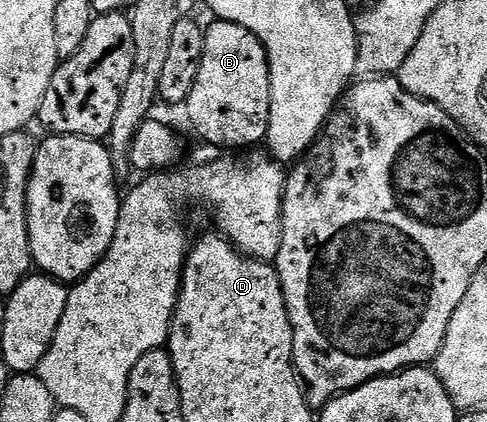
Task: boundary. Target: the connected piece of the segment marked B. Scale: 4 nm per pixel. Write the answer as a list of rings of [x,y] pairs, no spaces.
[[[217,19],[216,24],[208,24],[206,28],[206,50],[202,54],[202,66],[198,70],[198,82],[194,82],[194,90],[190,90],[190,98],[186,101],[188,108],[188,120],[192,123],[192,128],[205,140],[208,144],[213,144],[216,148],[244,148],[240,150],[248,150],[251,144],[256,144],[265,139],[268,135],[268,119],[272,113],[272,91],[270,90],[270,70],[268,69],[268,52],[264,48],[264,44],[250,30],[246,30],[242,26],[238,26],[229,20]]]

